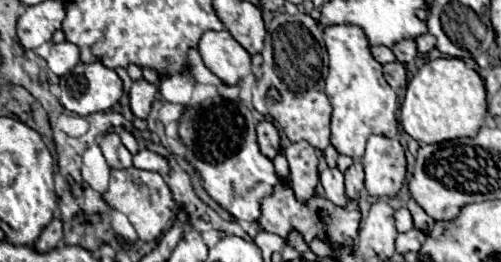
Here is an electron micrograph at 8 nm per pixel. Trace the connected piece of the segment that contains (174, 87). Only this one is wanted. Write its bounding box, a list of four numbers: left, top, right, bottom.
[160,72,194,104]

